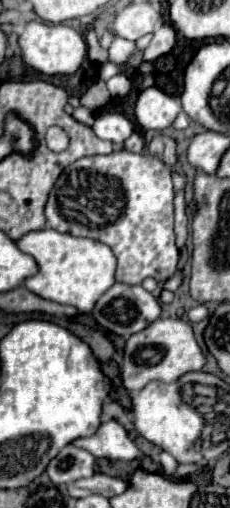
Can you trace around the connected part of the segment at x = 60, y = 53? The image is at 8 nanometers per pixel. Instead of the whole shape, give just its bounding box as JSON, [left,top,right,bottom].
[19,20,87,76]

